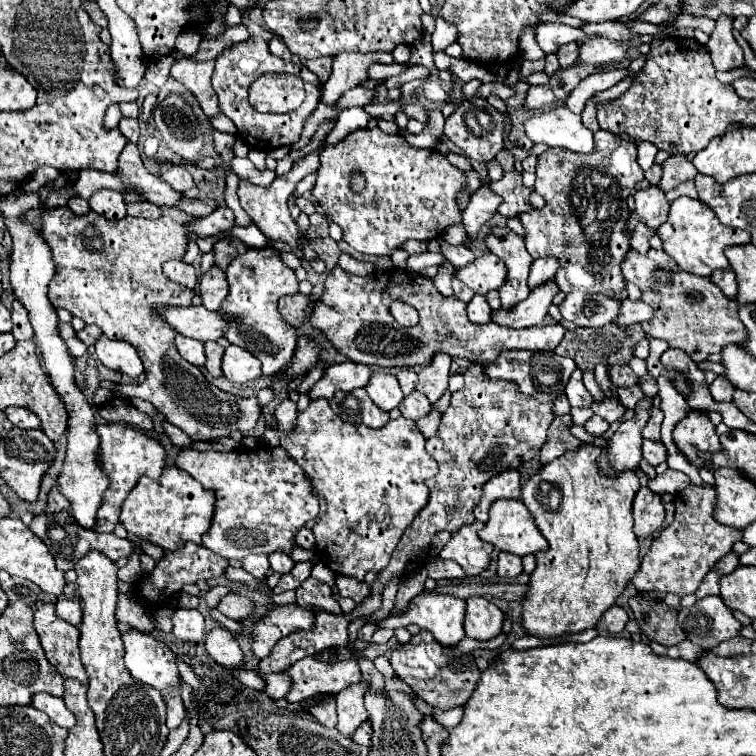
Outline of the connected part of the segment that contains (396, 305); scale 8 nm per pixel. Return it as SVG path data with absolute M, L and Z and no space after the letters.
M402 300L392 302L392 316L402 326L414 326L418 322L418 312L410 304L406 304Z

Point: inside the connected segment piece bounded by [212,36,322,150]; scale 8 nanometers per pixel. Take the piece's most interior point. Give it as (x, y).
(237, 66)

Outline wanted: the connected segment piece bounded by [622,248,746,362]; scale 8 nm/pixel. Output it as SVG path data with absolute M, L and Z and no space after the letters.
M650 248L646 254L628 250L622 262L622 274L642 290L642 300L654 308L654 318L642 324L644 332L652 338L666 340L672 348L686 350L694 362L704 362L710 354L722 352L724 346L744 340L746 334L736 316L738 304L722 296L710 278L684 272L664 250Z

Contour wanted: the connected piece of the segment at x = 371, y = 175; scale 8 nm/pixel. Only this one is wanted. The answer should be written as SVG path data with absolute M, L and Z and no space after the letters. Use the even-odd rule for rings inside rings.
M360 128L348 134L336 146L324 148L320 154L320 164L322 166L318 170L312 196L324 208L324 214L344 230L344 240L354 250L374 256L390 256L396 250L396 246L400 246L406 240L428 242L432 238L438 238L448 226L462 222L462 210L456 202L460 192L468 190L468 194L474 194L482 186L482 178L476 170L462 172L456 166L452 166L446 160L446 156L442 156L438 150L414 148L400 134L384 134L380 128ZM352 170L358 170L366 176L366 190L362 194L354 194L348 186L348 172ZM426 198L434 202L432 208L424 208L422 200Z

